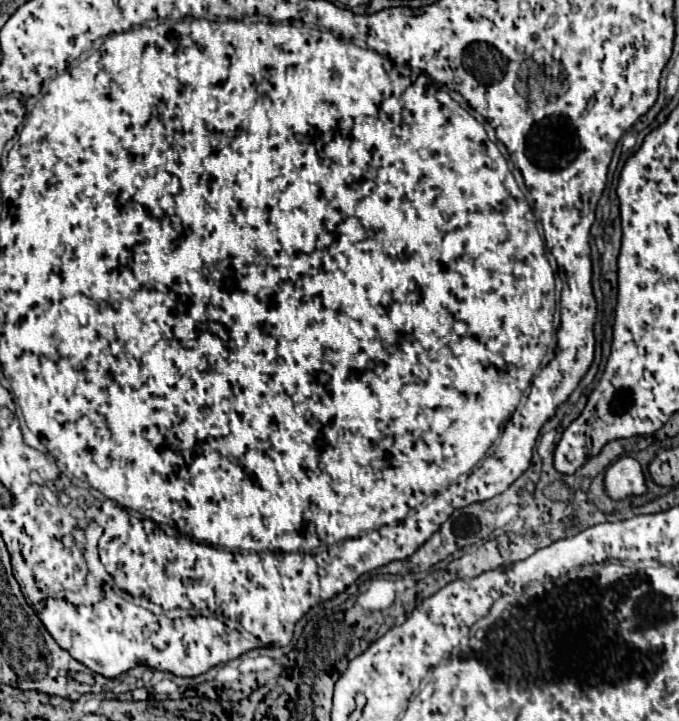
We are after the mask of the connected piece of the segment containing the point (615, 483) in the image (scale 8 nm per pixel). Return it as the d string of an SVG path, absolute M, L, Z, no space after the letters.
M622 456L614 464L610 464L610 468L606 470L604 484L606 484L608 496L614 500L646 492L642 468L630 456Z

